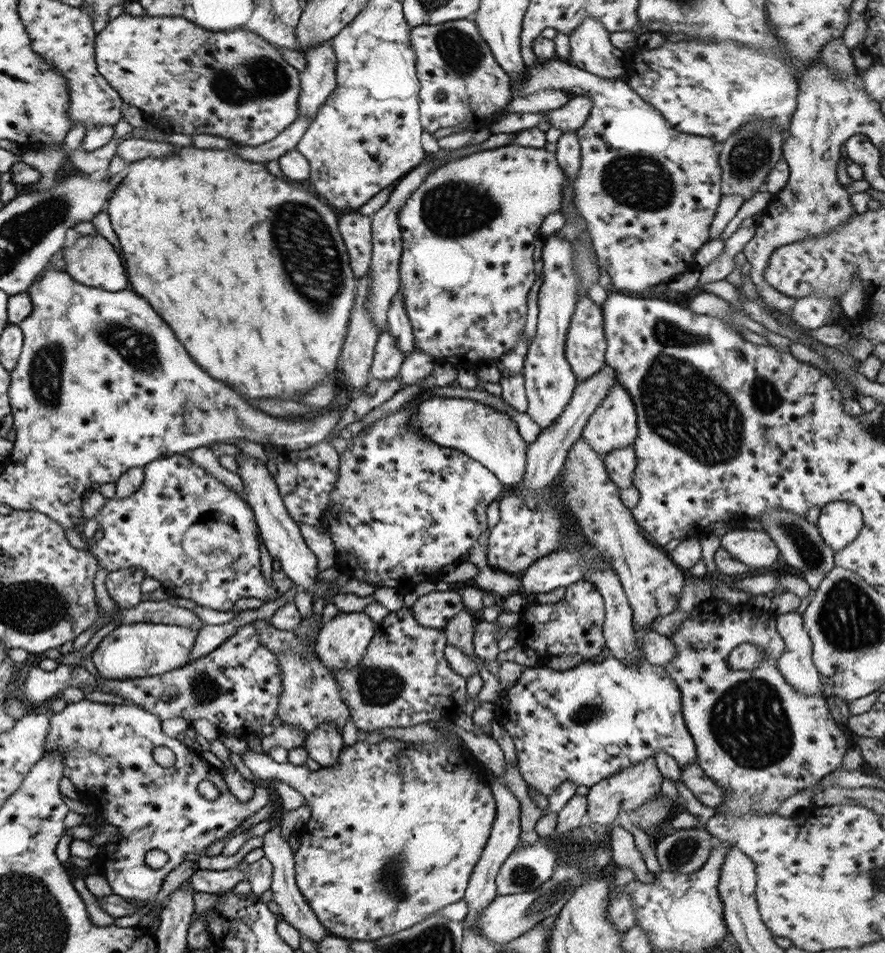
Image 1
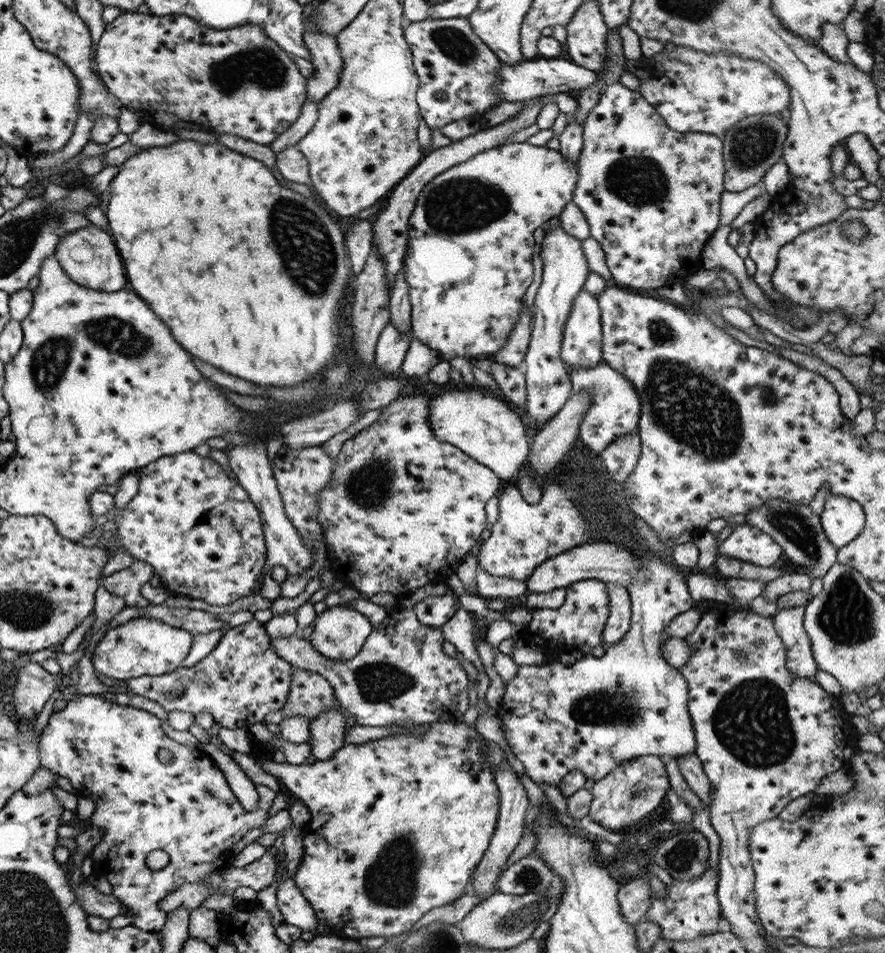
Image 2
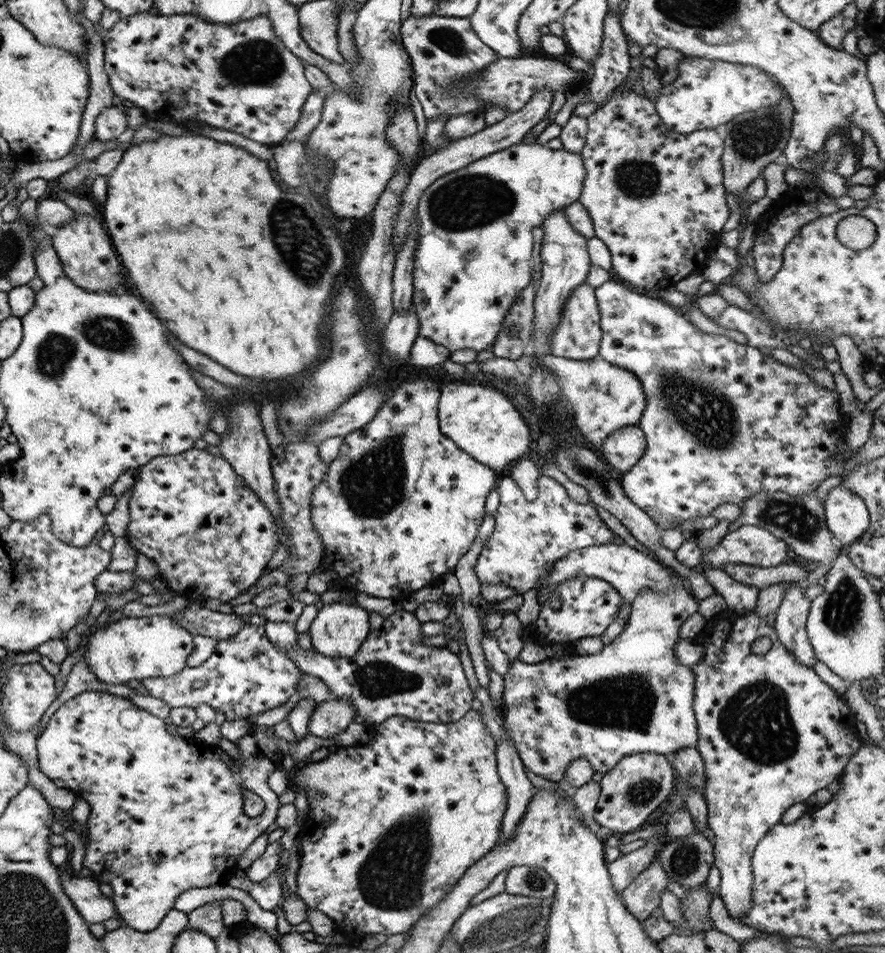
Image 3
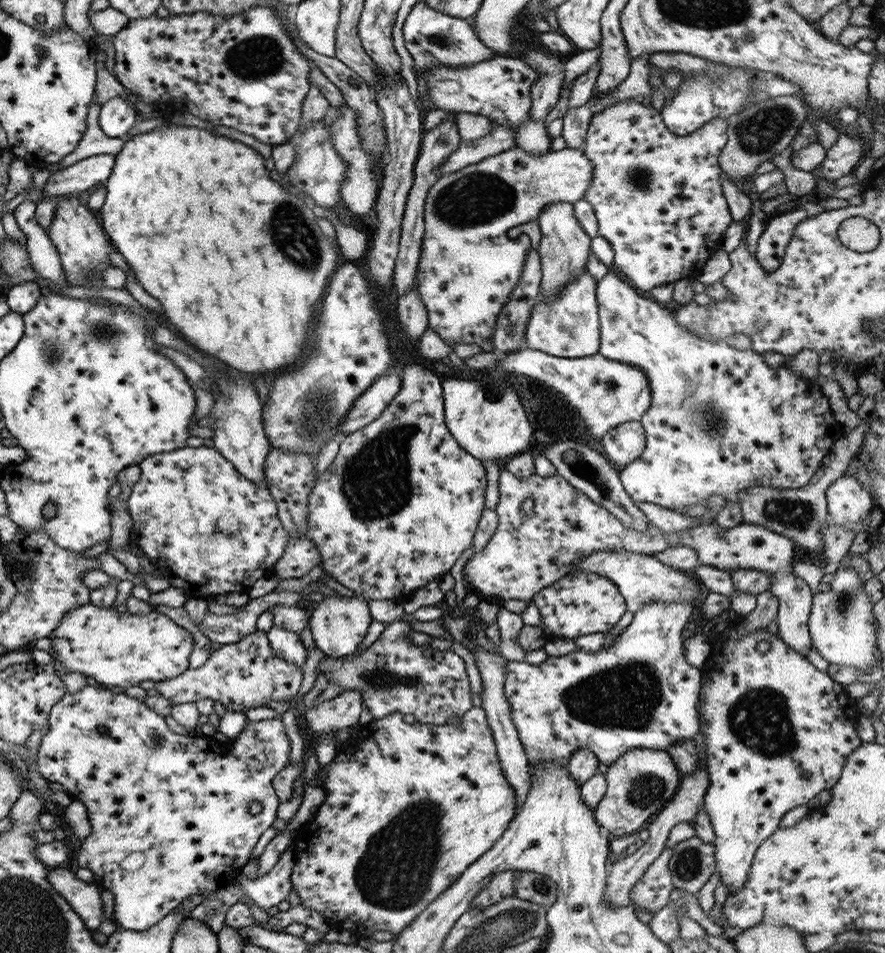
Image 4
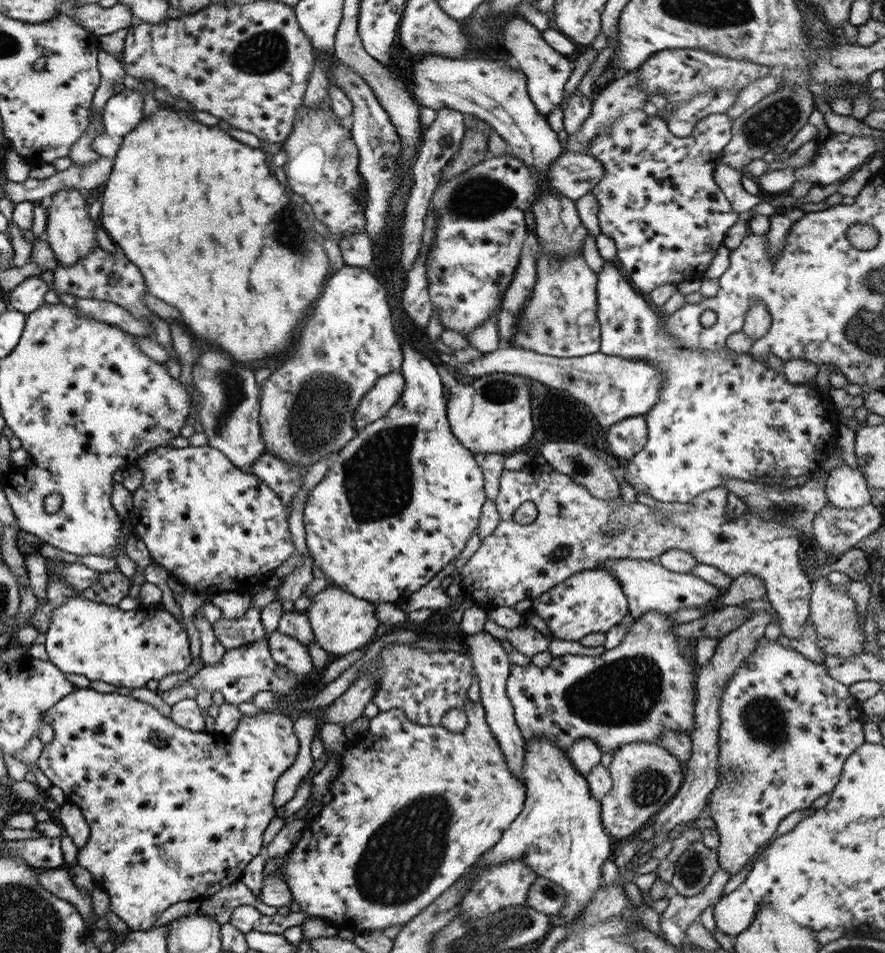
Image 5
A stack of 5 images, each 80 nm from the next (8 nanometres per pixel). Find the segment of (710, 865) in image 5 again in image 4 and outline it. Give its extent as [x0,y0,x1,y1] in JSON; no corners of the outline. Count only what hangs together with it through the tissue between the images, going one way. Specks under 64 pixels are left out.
[667,836,716,895]

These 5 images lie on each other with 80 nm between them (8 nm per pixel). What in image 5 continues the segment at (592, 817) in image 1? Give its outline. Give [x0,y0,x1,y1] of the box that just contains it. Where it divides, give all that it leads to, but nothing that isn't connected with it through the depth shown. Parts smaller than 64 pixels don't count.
[598,742,684,838]

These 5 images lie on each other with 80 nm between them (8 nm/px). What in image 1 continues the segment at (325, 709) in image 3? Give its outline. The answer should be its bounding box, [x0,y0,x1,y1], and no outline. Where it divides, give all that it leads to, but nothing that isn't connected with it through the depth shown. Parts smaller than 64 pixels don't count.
[301,724,342,768]

